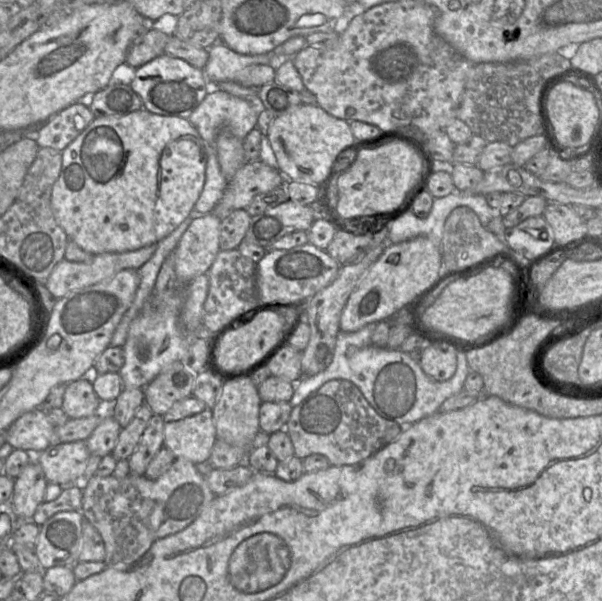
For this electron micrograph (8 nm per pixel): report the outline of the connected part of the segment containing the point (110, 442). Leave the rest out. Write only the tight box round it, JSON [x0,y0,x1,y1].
[85,410,122,457]

